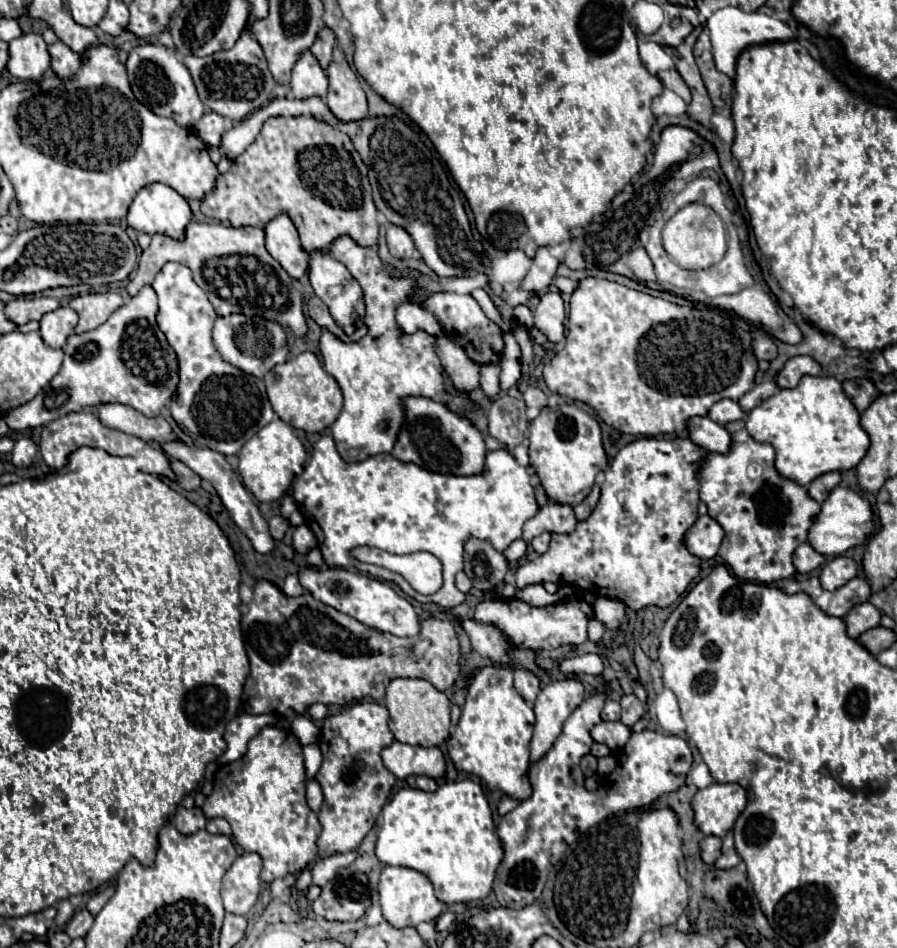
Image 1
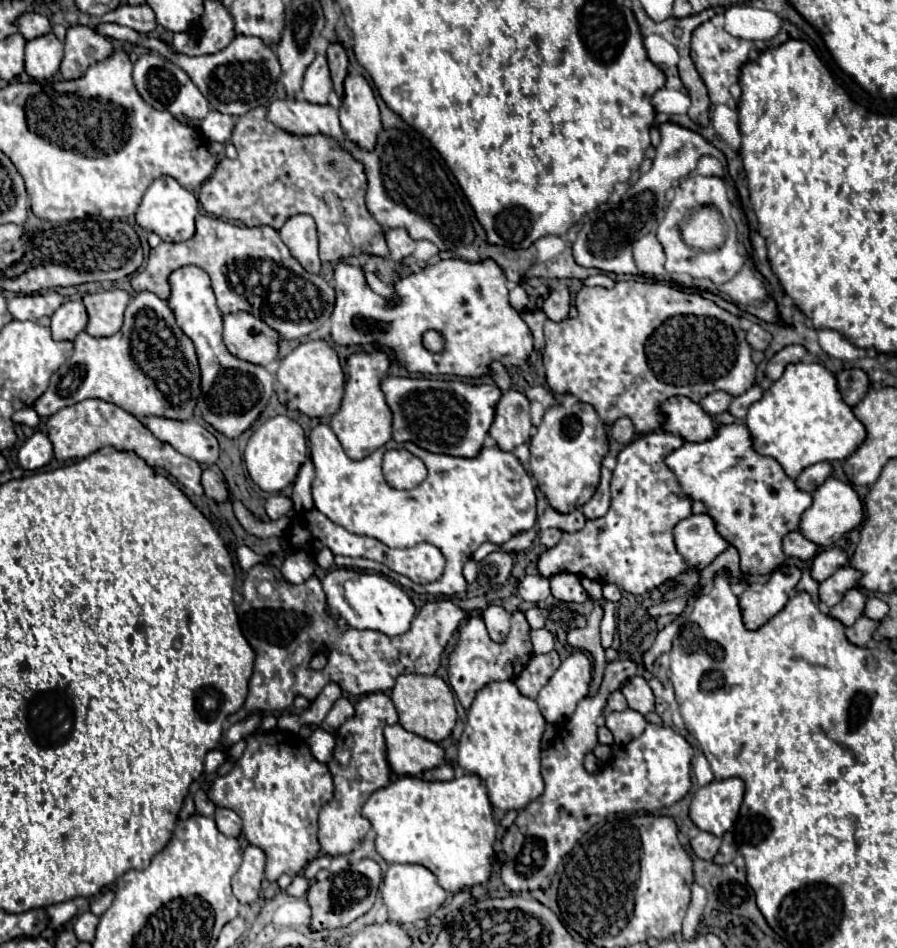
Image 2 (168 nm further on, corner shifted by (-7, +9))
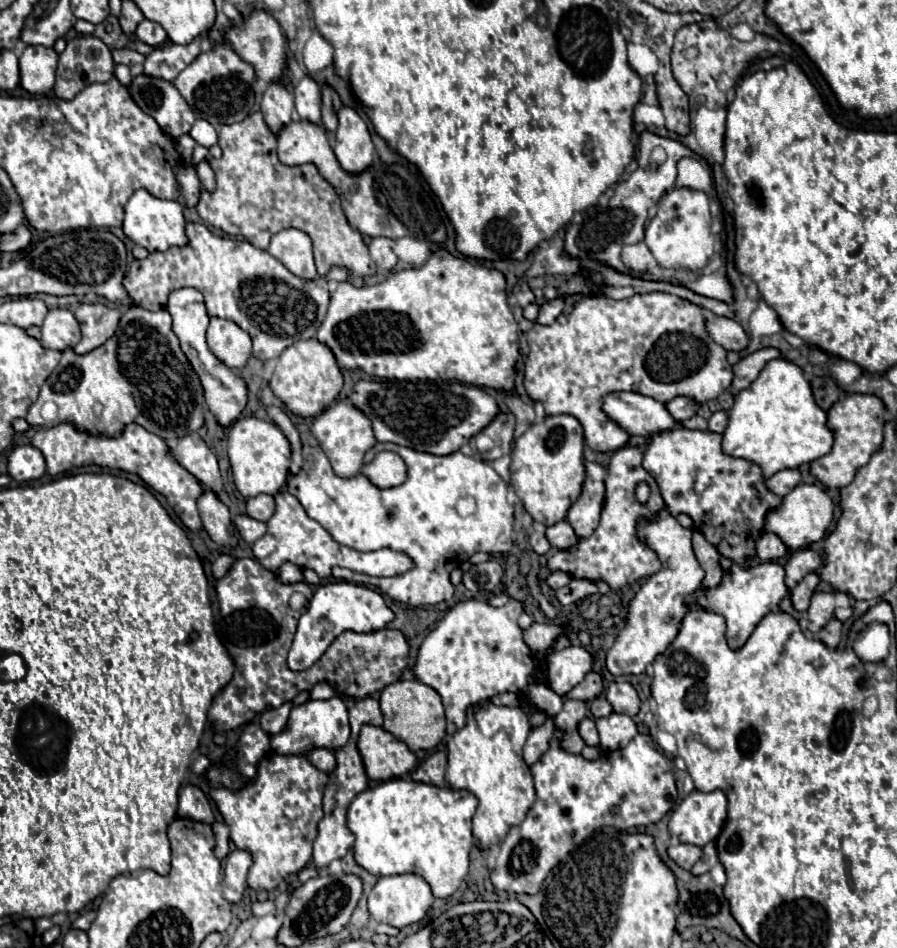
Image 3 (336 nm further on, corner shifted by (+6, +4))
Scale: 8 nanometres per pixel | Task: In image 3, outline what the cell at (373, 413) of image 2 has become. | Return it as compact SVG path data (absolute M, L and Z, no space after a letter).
M340 399L334 405L330 405L324 413L320 413L310 427L310 433L316 437L316 441L328 455L334 473L340 477L354 477L362 473L364 453L376 443L372 433L372 423L364 413L360 413L360 409L356 409L350 403L350 399Z

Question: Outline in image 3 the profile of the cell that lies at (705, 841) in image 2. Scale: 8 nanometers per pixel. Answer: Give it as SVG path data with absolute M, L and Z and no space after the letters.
M672 843L668 847L668 855L682 867L682 869L692 869L692 865L700 859L700 853L702 849L696 847L696 845L690 845L690 843Z

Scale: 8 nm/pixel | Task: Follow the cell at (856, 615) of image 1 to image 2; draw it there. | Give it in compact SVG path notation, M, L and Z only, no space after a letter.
M851 588L849 592L845 592L843 600L829 610L829 616L839 620L843 626L851 626L859 616L863 616L863 608L865 608L865 594L857 588Z

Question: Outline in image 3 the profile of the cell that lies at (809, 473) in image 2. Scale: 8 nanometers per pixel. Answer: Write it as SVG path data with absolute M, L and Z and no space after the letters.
M784 469L784 471L776 473L776 475L772 475L770 479L766 479L768 489L774 491L776 495L780 495L780 497L788 495L800 483L802 483L802 475L800 475L798 469Z

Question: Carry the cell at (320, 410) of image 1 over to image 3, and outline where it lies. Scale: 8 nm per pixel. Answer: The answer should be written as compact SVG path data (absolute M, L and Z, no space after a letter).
M318 339L296 341L296 345L290 345L278 357L278 365L276 365L274 375L270 379L270 389L294 415L316 417L340 393L342 373L336 365L334 353L326 345L322 345Z

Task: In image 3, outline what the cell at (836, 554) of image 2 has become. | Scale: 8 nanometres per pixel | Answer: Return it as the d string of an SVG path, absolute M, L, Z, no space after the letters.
M800 549L798 553L792 553L786 563L786 585L788 589L794 589L808 573L818 571L822 567L820 553L812 549Z

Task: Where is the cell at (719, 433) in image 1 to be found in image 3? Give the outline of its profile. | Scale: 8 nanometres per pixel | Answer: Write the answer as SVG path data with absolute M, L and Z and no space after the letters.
M610 393L604 399L602 409L630 435L652 437L678 427L664 403L640 393Z

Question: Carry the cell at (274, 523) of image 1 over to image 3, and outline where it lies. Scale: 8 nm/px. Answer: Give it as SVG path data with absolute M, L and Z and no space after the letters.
M258 495L258 497L252 497L248 499L246 503L246 511L252 519L258 519L262 523L266 523L272 513L276 511L276 503L274 503L274 497L272 495Z

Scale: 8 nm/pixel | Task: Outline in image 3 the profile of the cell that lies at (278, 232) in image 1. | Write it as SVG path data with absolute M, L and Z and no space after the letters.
M282 229L270 239L268 253L276 257L290 273L302 279L314 279L316 267L312 259L312 241L300 229Z

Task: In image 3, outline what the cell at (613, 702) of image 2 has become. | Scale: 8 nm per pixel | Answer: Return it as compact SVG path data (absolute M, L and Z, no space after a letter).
M600 695L590 703L590 711L592 711L594 717L606 717L606 715L612 713L612 705L606 701L604 695Z

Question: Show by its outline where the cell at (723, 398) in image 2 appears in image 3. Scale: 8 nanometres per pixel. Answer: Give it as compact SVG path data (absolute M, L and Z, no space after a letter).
M676 397L676 399L672 399L666 407L668 407L668 411L672 413L672 417L674 417L678 423L682 423L682 421L686 421L686 419L690 419L690 417L694 417L694 415L698 413L700 403L694 401L692 397Z

